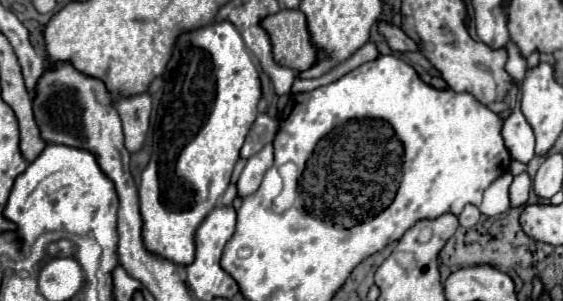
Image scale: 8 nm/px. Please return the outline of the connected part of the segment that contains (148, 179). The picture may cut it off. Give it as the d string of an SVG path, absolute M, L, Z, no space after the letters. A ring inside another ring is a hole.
M229 21L211 23L177 37L173 55L165 69L163 99L155 119L155 145L149 165L141 175L139 205L143 217L145 249L157 257L169 259L175 265L191 265L195 259L195 231L201 221L217 205L217 199L231 183L233 165L239 159L241 145L257 117L257 103L261 99L261 81L257 67L245 49L243 37Z

